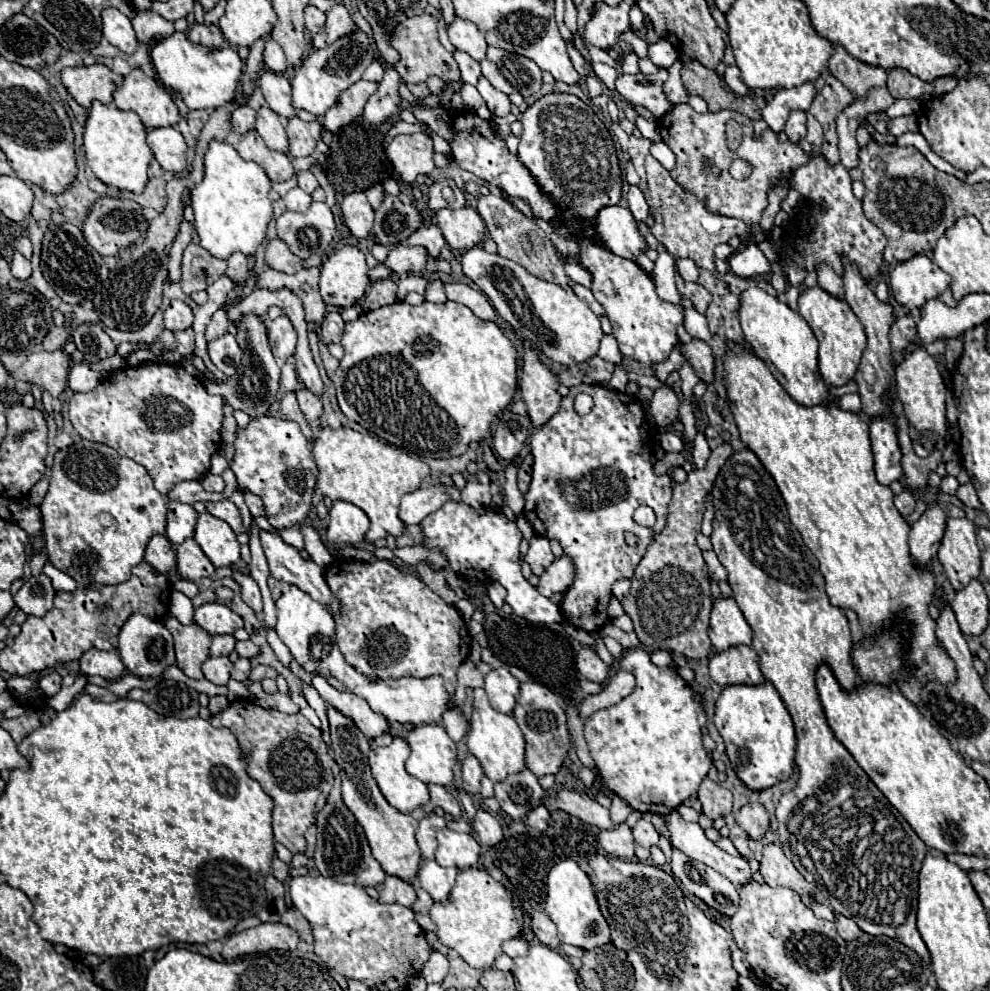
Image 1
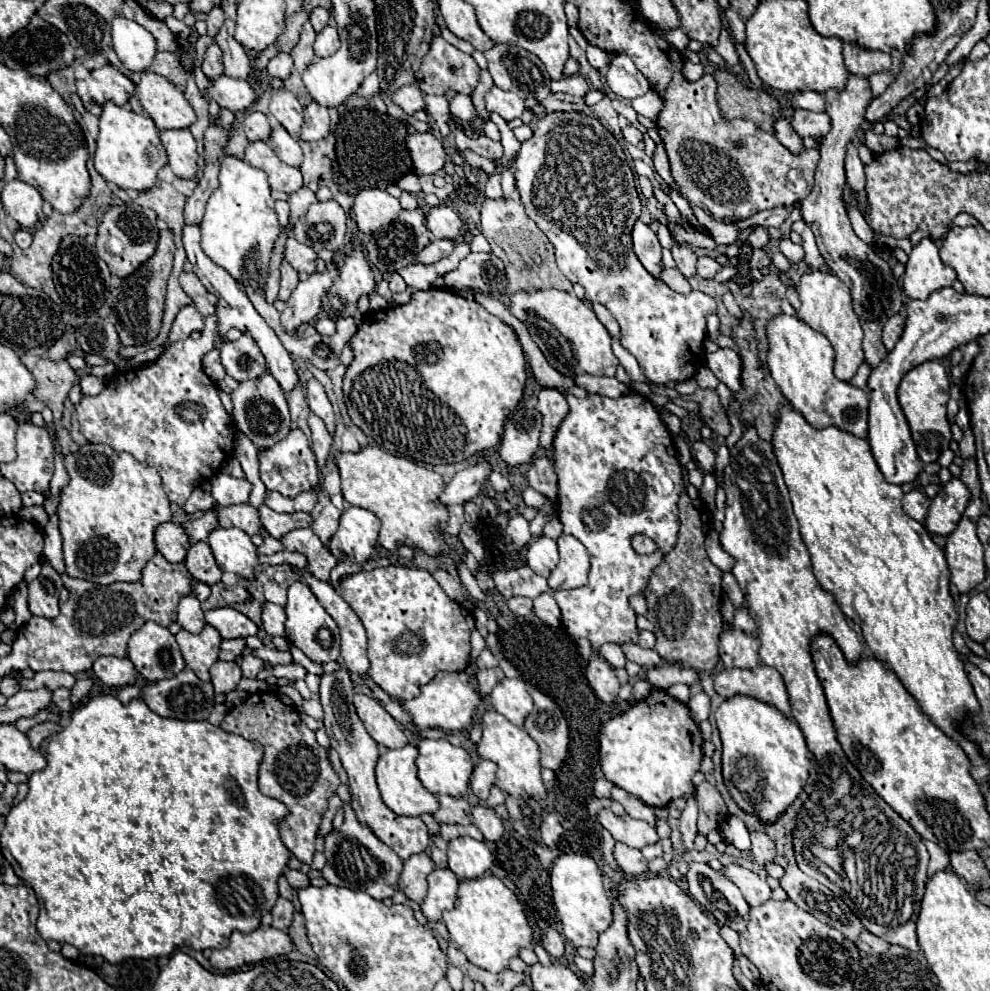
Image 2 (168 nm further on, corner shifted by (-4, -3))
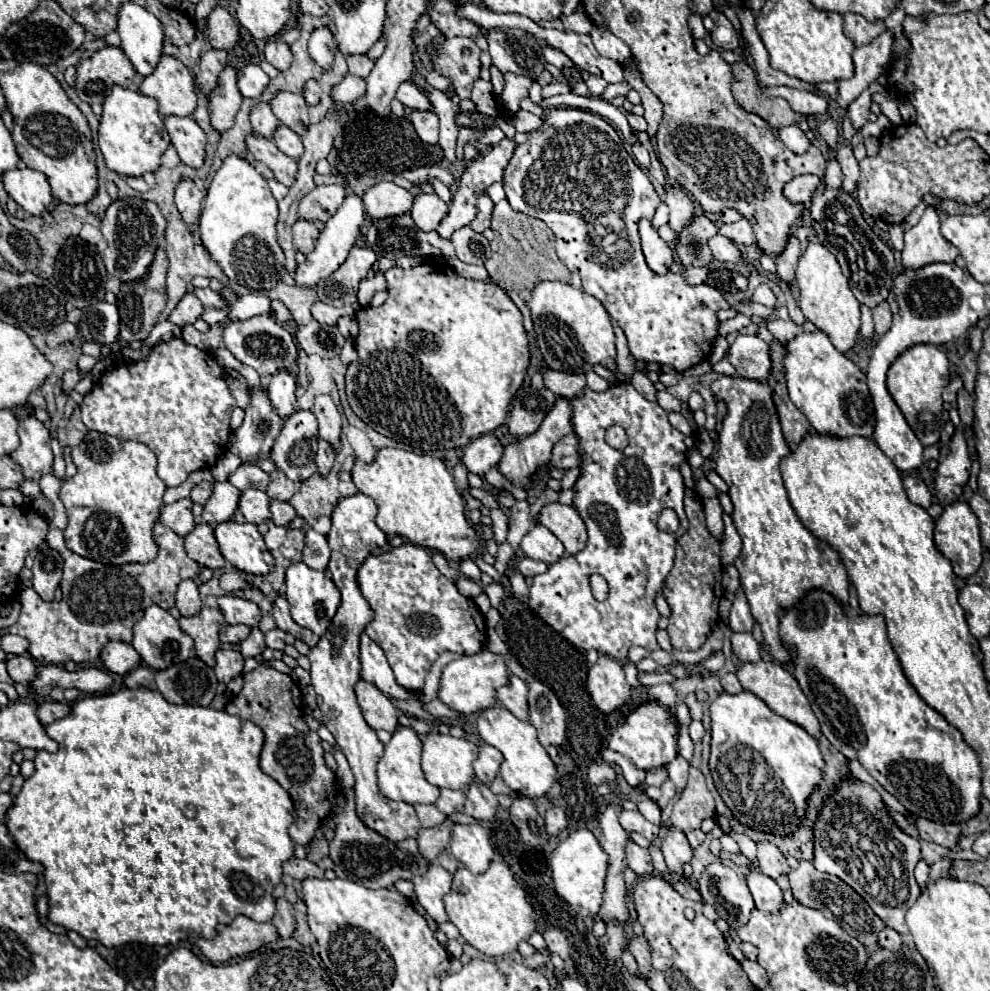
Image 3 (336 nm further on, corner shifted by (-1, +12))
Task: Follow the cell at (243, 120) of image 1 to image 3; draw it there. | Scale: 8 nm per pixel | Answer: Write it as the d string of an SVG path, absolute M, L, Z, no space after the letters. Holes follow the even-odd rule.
M258 102L258 104L252 108L252 112L250 112L250 124L252 124L252 130L254 130L256 134L270 138L272 132L276 130L276 126L278 126L280 122L278 122L278 118L272 114L268 102Z

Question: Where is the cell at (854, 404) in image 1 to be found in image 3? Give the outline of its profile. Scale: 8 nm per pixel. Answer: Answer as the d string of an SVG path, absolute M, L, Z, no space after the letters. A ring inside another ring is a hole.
M824 330L800 332L784 342L784 372L790 400L820 434L866 436L874 432L874 408L864 372L838 352Z

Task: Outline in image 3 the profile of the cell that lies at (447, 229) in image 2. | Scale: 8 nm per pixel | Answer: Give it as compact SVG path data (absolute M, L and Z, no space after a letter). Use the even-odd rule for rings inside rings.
M422 192L414 198L414 206L410 210L414 222L418 224L418 228L422 228L424 232L436 230L438 224L442 222L442 218L448 214L450 204L446 204L442 198L438 198L438 194L434 192Z

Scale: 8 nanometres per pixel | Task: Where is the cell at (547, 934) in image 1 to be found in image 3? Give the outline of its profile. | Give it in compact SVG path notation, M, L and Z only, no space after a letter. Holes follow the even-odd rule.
M556 928L546 930L546 932L544 932L544 940L546 940L546 944L548 944L548 950L560 954L564 960L570 957L569 940L560 930L556 930Z

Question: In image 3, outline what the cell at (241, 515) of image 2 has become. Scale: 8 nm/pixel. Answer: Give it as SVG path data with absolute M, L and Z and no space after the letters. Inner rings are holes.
M248 488L240 494L240 502L234 512L234 520L236 522L250 522L250 524L268 522L270 520L268 504L270 504L270 498L266 496L266 492L256 490L256 488Z

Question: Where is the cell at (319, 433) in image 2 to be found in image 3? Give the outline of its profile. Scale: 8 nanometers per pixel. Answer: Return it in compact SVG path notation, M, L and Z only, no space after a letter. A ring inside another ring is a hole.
M318 438L318 452L316 452L318 472L328 474L328 470L330 470L332 464L334 464L334 456L336 456L336 452L334 452L332 444L328 444L326 440L320 440L320 438Z

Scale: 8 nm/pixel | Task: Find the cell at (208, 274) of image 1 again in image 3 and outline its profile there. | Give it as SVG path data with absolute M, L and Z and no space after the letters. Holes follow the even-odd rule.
M194 288L194 294L196 294L196 298L204 304L204 308L220 308L220 306L224 306L222 296L216 294L214 290L200 290L200 288Z

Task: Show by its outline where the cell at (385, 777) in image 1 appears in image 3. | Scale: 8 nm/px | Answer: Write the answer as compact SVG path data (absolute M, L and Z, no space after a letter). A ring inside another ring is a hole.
M400 726L392 734L392 740L384 746L384 754L378 762L378 788L386 798L402 800L408 804L434 804L438 800L440 790L432 786L422 774L420 752L422 752L422 742L412 728Z

